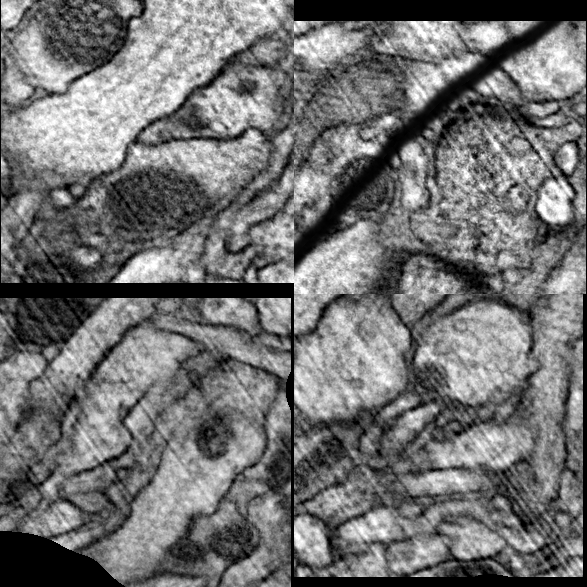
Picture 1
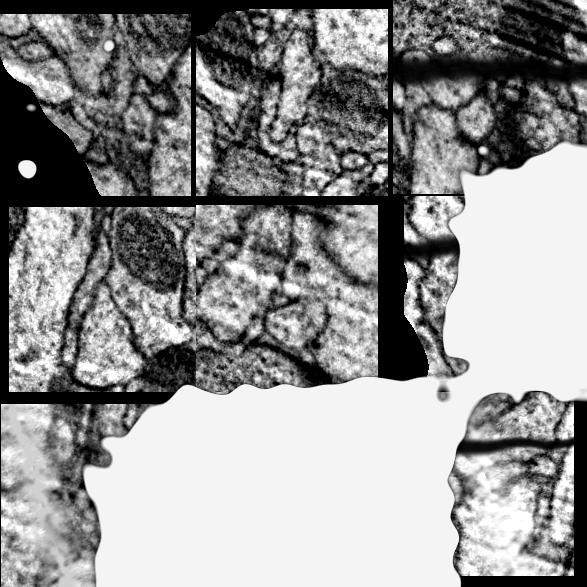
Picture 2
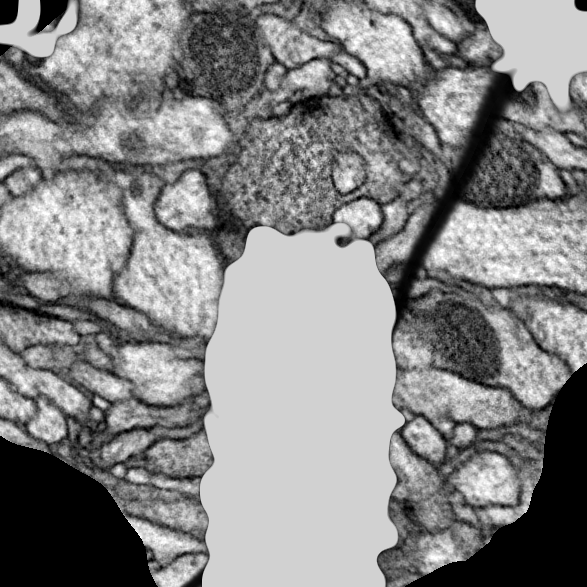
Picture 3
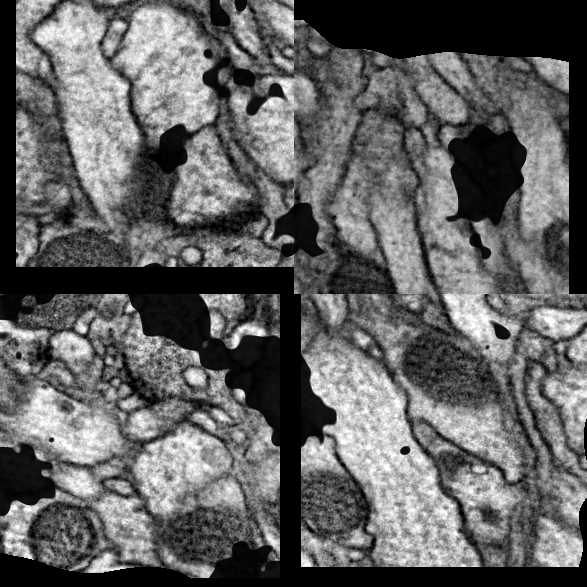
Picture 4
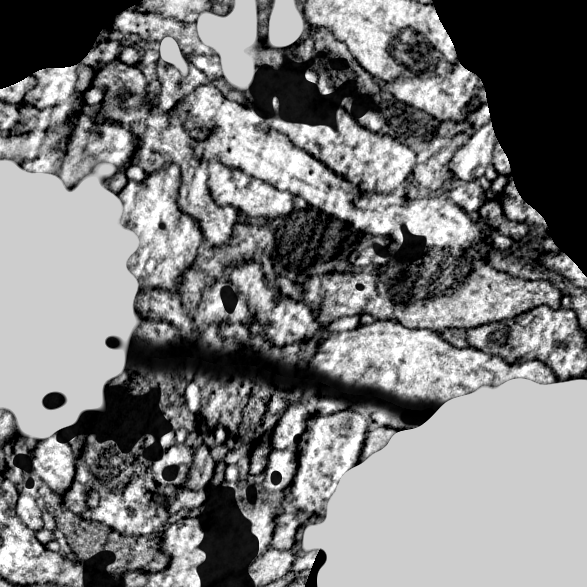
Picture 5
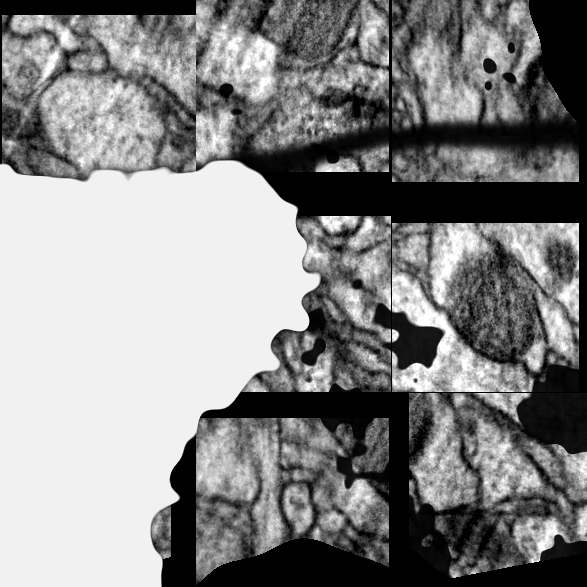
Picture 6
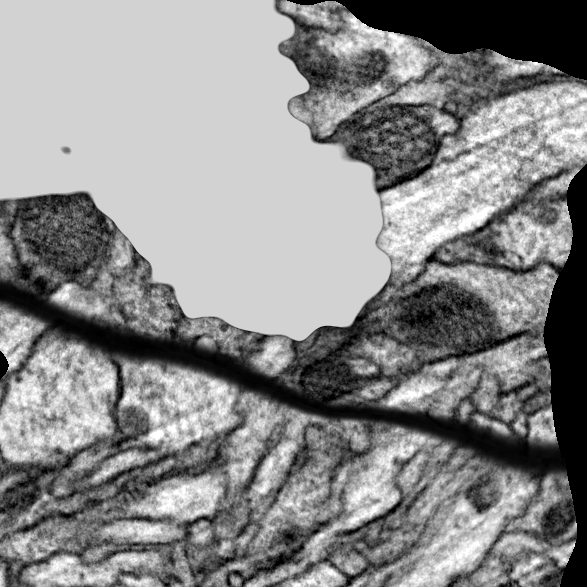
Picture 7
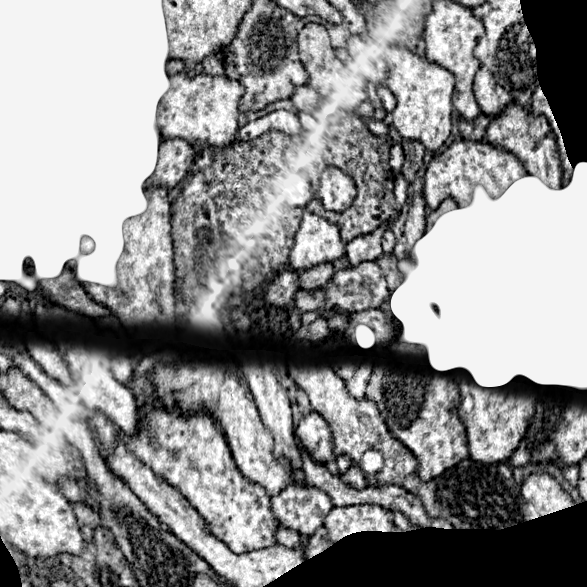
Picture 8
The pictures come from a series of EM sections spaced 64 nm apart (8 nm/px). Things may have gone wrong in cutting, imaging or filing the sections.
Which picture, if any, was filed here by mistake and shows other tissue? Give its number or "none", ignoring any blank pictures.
none

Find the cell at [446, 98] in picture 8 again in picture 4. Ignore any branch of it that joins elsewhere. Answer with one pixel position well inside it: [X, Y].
[78, 433]

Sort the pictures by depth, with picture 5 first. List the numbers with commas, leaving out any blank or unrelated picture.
5, 4, 1, 7, 6, 3, 2, 8

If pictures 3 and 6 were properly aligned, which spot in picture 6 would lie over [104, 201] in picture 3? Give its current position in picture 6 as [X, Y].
[144, 130]

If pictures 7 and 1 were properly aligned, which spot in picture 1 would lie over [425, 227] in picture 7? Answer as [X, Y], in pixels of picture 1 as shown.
[126, 111]

